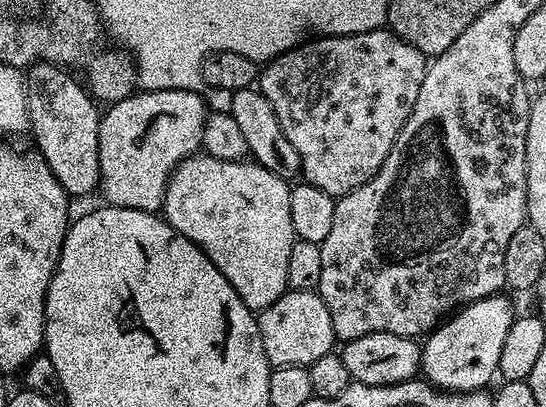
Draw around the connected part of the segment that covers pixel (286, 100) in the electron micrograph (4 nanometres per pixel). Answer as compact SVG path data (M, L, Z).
M389 28L359 32L358 34L317 36L314 39L314 42L302 41L293 49L283 52L278 58L271 58L264 63L259 70L259 89L263 96L267 96L271 108L275 108L275 116L279 116L279 126L283 128L287 140L291 140L291 144L295 144L295 152L299 152L301 174L304 181L310 182L315 188L323 188L323 192L327 192L336 200L342 194L349 194L355 188L367 184L367 180L371 180L371 176L375 176L375 172L379 172L383 160L387 160L403 124L407 124L407 120L411 116L411 108L415 108L415 100L419 100L419 84L423 84L427 58L426 55L419 52L419 48L407 44Z

